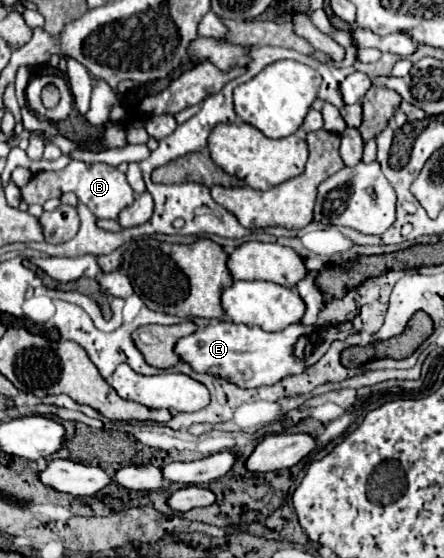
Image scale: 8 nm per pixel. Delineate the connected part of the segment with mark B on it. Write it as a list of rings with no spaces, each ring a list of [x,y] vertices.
[[[72,161],[60,171],[40,171],[36,173],[26,187],[20,189],[22,201],[28,205],[44,205],[52,197],[60,197],[64,193],[76,193],[80,203],[84,203],[98,219],[118,219],[120,211],[134,203],[134,191],[130,189],[126,175],[120,173],[116,167],[106,163],[84,165],[82,161]]]

